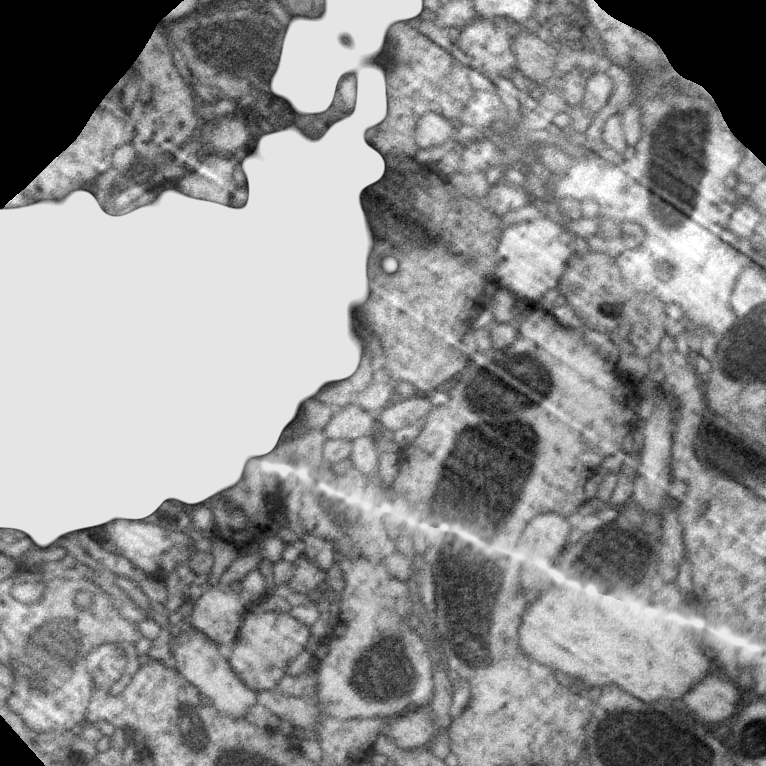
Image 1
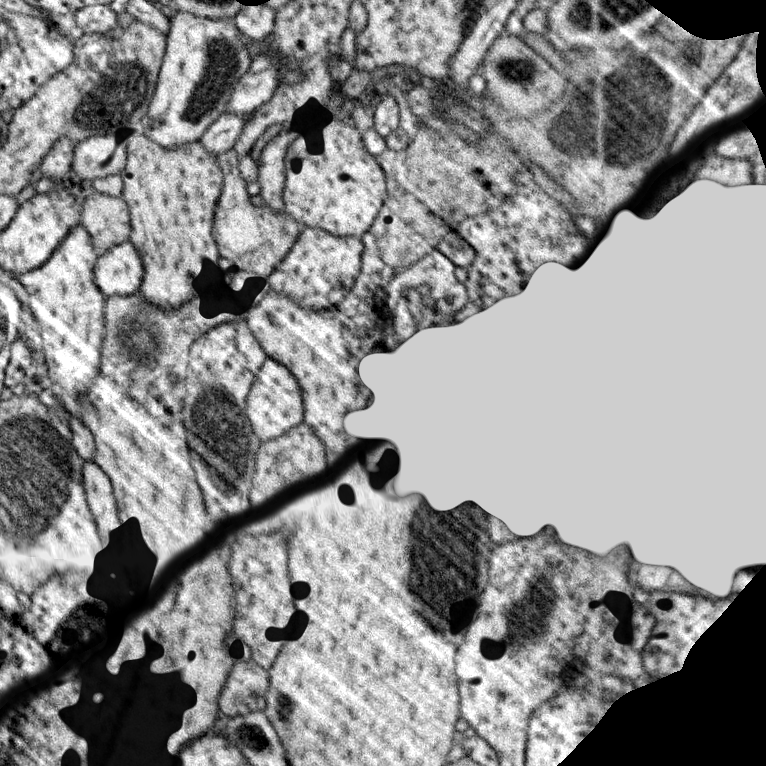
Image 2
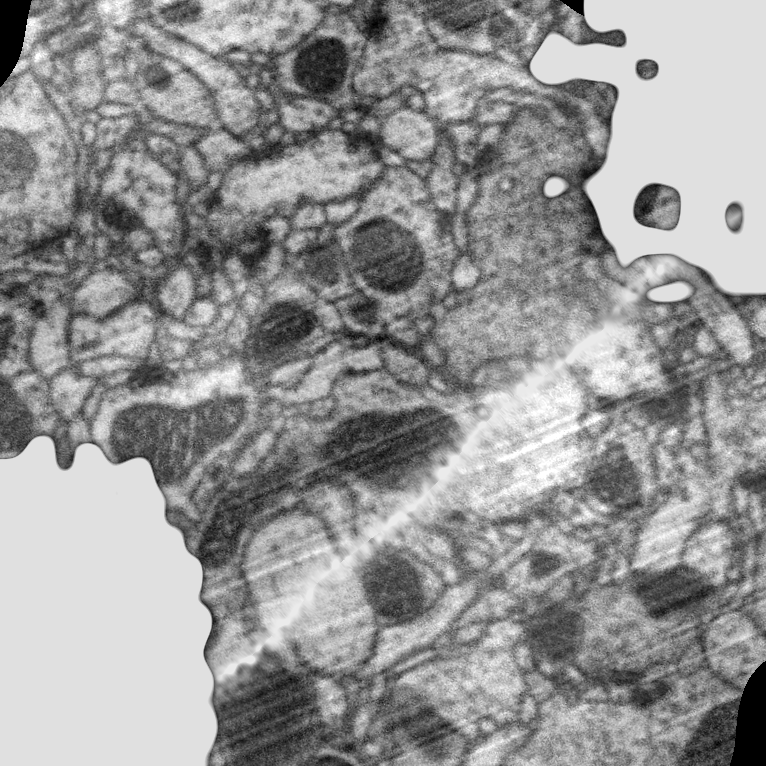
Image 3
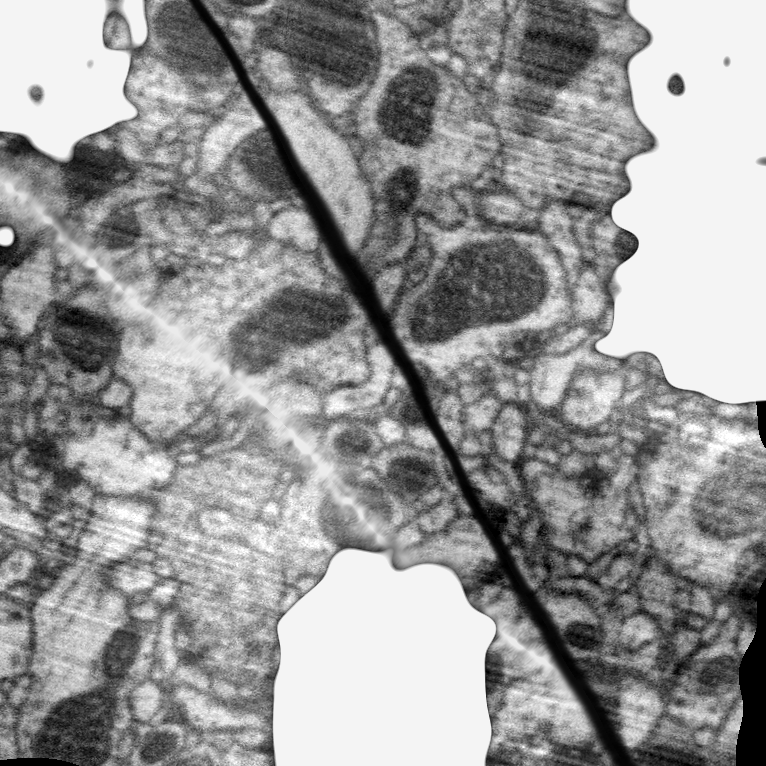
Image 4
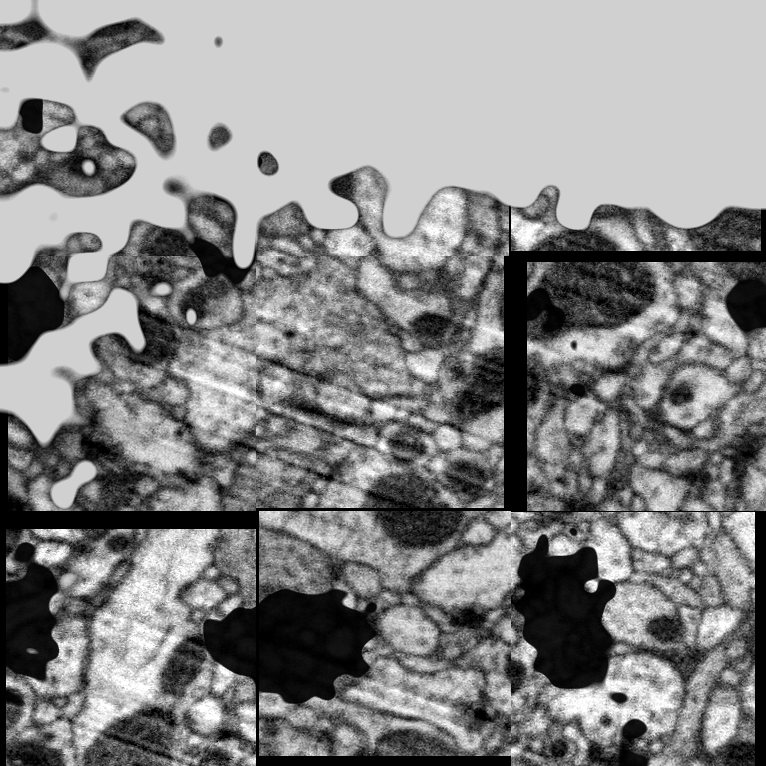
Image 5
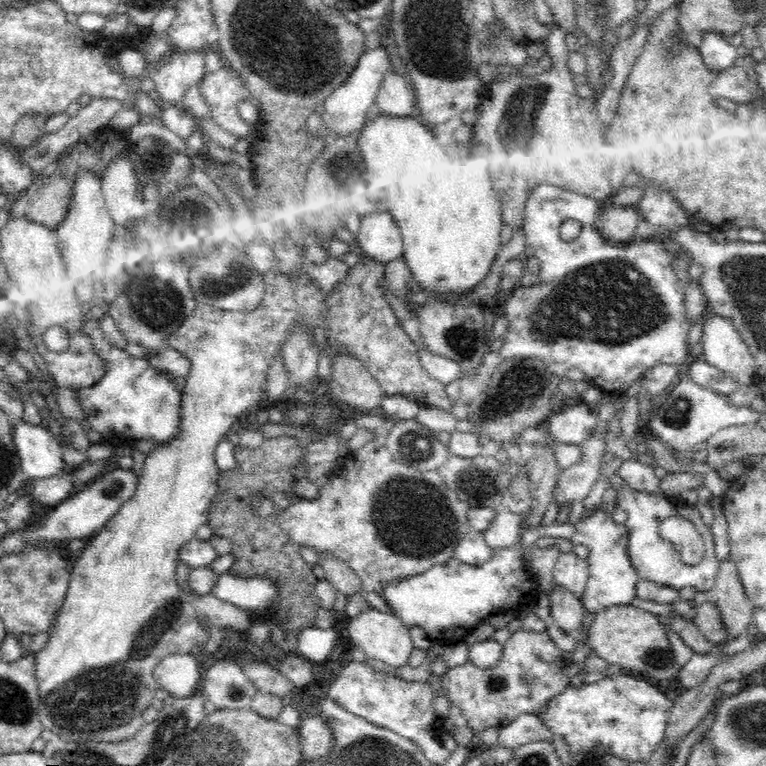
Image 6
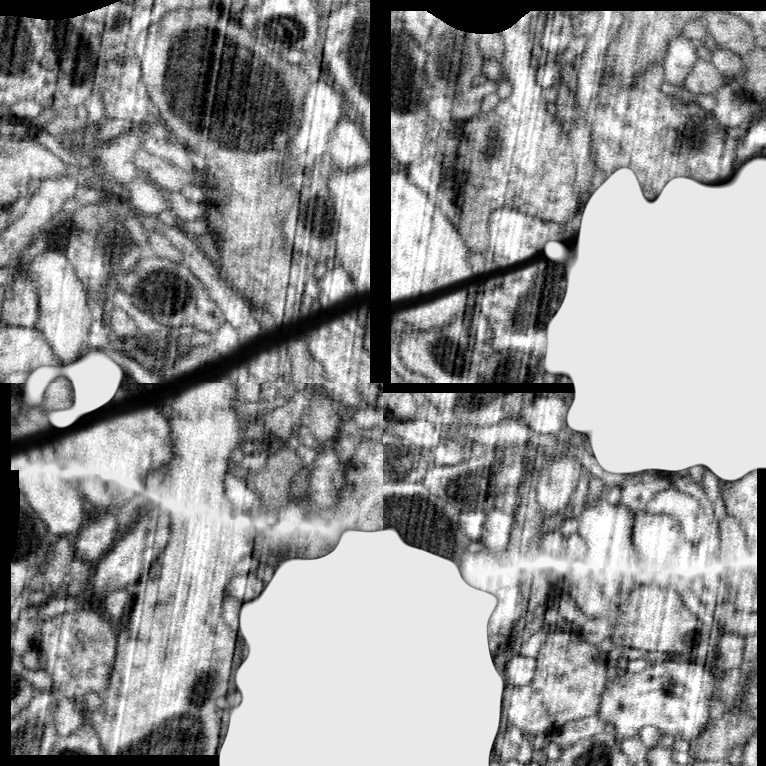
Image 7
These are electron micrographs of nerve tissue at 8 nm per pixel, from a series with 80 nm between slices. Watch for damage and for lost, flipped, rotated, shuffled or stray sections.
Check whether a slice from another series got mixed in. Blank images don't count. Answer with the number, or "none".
2

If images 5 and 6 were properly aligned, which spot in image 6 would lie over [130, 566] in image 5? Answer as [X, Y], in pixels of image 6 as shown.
[120, 514]

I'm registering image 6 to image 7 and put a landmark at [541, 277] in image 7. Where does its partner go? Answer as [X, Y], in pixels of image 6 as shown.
[574, 286]

